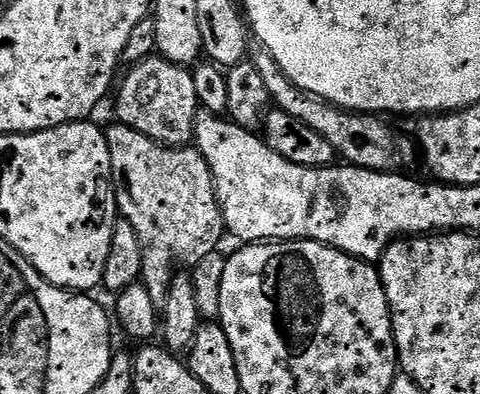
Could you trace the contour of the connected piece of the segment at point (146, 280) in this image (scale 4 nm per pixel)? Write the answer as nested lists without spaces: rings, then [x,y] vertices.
[[[118,123],[112,124],[112,129],[106,130],[107,146],[109,147],[109,159],[111,160],[111,181],[115,184],[115,201],[119,204],[119,212],[122,220],[129,222],[133,227],[133,231],[137,231],[137,241],[141,248],[141,265],[142,275],[140,277],[141,283],[149,291],[149,297],[153,302],[153,307],[156,312],[162,313],[167,305],[168,291],[170,290],[170,283],[176,272],[175,253],[181,260],[187,261],[191,256],[196,256],[195,249],[199,249],[200,254],[212,252],[216,248],[215,245],[219,241],[219,232],[224,232],[225,226],[223,224],[223,213],[219,209],[219,200],[215,194],[215,180],[209,171],[209,163],[205,158],[199,154],[199,150],[194,147],[168,147],[160,145],[159,142],[149,139],[145,135],[141,135],[135,129],[131,129],[128,125],[121,125]]]

